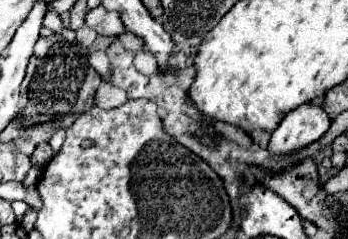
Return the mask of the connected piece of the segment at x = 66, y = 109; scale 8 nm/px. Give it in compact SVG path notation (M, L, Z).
M53 43L47 55L35 69L27 91L27 105L21 111L23 127L35 127L39 123L49 123L65 115L81 115L93 107L93 95L99 87L101 77L87 63L87 53L77 43Z

